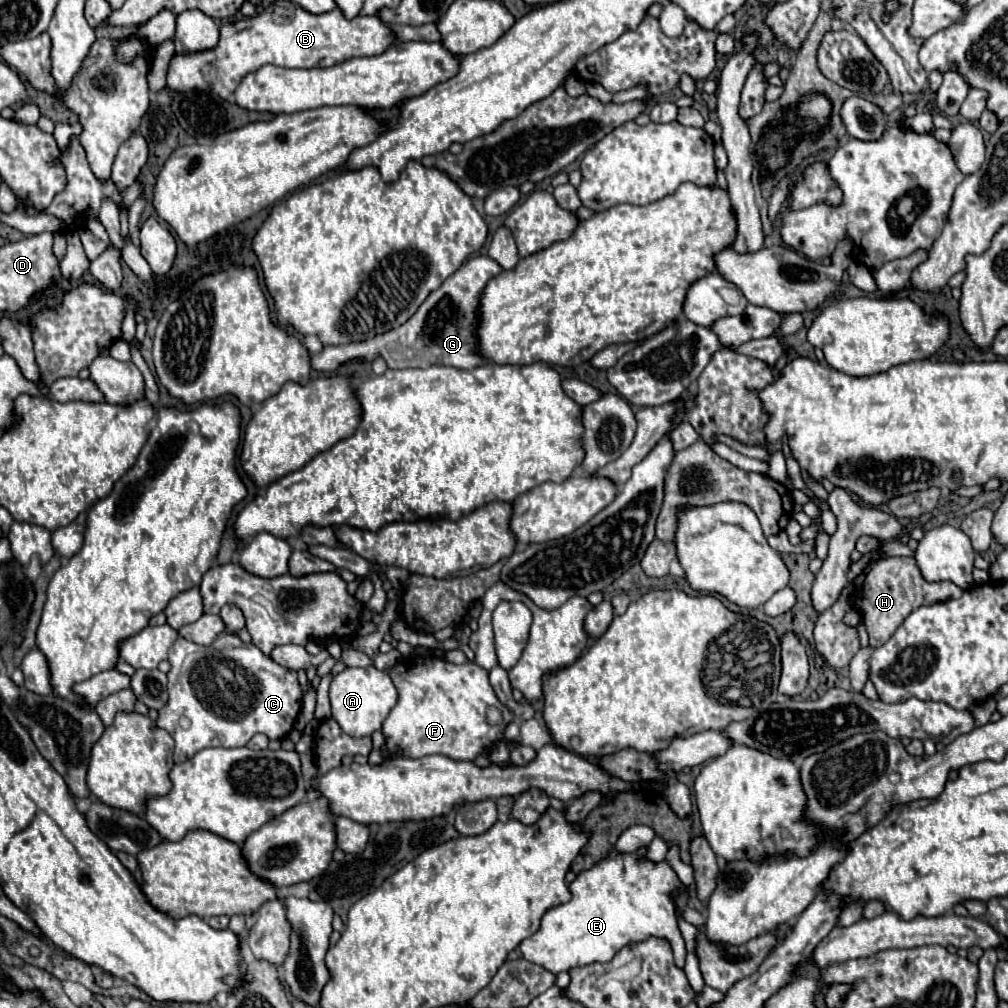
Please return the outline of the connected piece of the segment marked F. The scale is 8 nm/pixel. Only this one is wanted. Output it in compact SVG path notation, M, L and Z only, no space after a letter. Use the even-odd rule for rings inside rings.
M416 655L402 659L394 667L390 667L388 675L398 689L398 703L382 725L382 755L386 761L396 757L396 749L402 751L402 757L410 759L444 755L452 761L474 761L496 743L506 741L504 729L514 719L514 715L506 705L498 701L488 681L488 671L478 667L476 663L454 665L444 657ZM492 705L502 711L504 723L486 723L486 709Z

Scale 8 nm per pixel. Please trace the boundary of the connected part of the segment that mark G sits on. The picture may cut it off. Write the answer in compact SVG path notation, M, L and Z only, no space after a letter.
M476 255L468 259L456 273L452 273L440 289L428 295L428 299L418 307L418 311L398 329L380 333L370 341L358 341L350 345L324 347L322 353L312 355L312 369L334 371L340 363L350 359L376 359L384 357L390 369L408 369L410 363L418 367L426 365L450 365L456 369L474 369L486 359L476 353L474 329L478 323L478 299L484 285L502 273L502 267L488 255Z

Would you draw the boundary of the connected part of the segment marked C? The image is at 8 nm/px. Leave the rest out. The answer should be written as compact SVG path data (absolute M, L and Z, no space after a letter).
M176 639L170 647L170 671L168 671L168 703L158 711L158 727L166 729L174 741L174 761L182 763L194 753L206 747L244 747L256 733L264 733L270 739L284 739L300 713L302 689L296 671L274 663L256 645L230 641L222 647L222 639L204 647L186 639Z

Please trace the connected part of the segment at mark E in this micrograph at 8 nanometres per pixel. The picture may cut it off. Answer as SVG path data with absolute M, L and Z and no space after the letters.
M640 849L630 855L610 853L610 857L600 861L596 867L578 873L577 878L569 884L572 894L570 901L566 905L548 909L542 915L538 931L518 945L522 957L530 963L542 965L544 969L548 969L552 973L560 973L560 971L570 971L572 967L588 965L588 963L596 963L596 961L606 963L628 943L644 941L648 937L664 937L670 941L675 964L680 969L684 969L686 945L684 945L682 933L678 929L676 915L672 915L672 899L668 897L670 891L678 893L678 889L684 889L684 885L680 883L678 875L672 871L672 867L666 861L652 863L648 859L640 859L640 853L644 853L644 851L646 849Z

